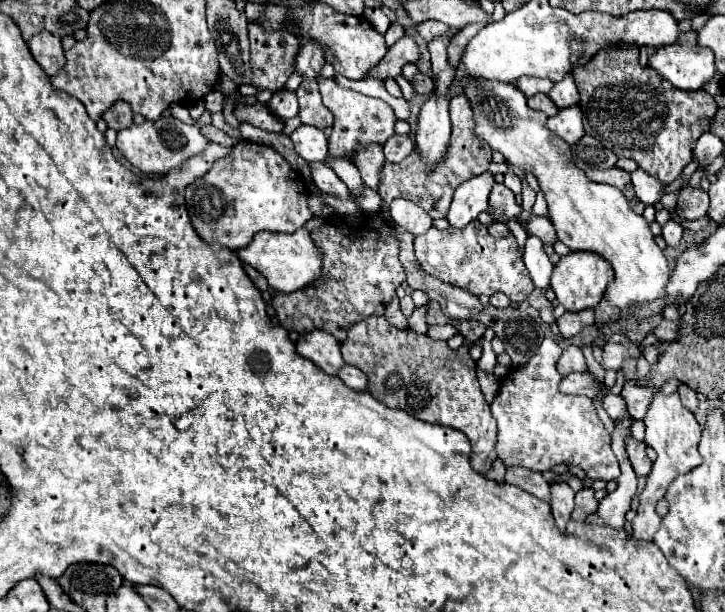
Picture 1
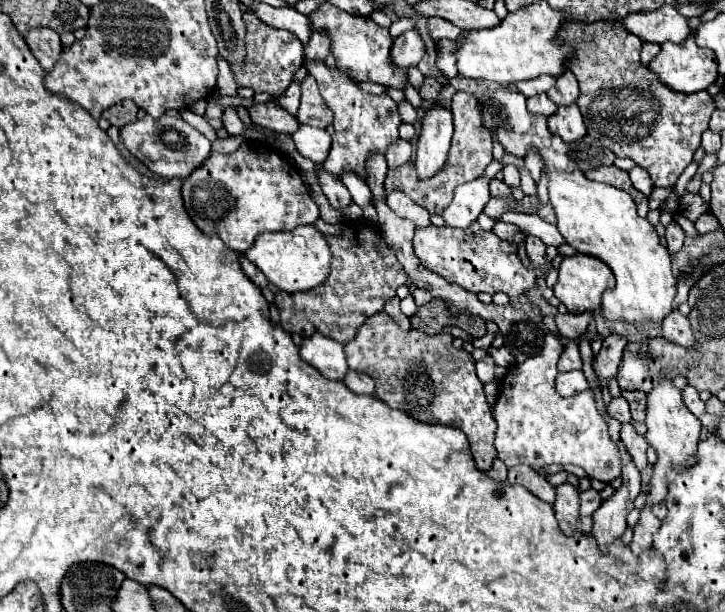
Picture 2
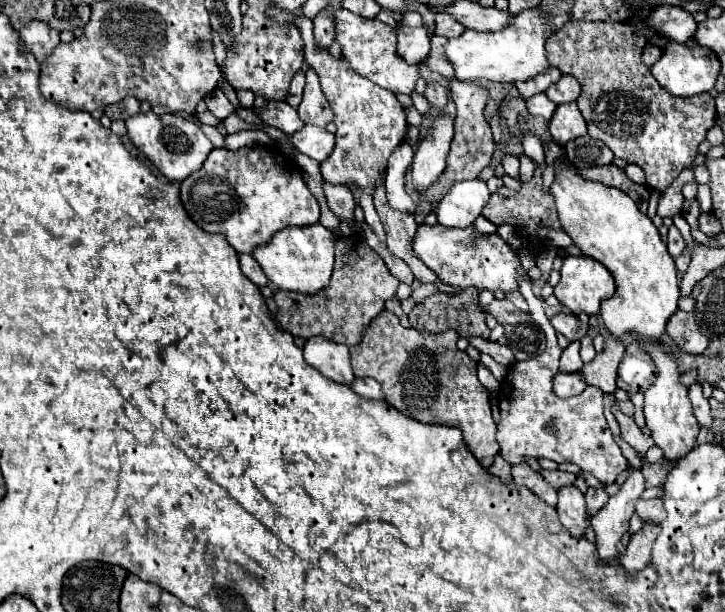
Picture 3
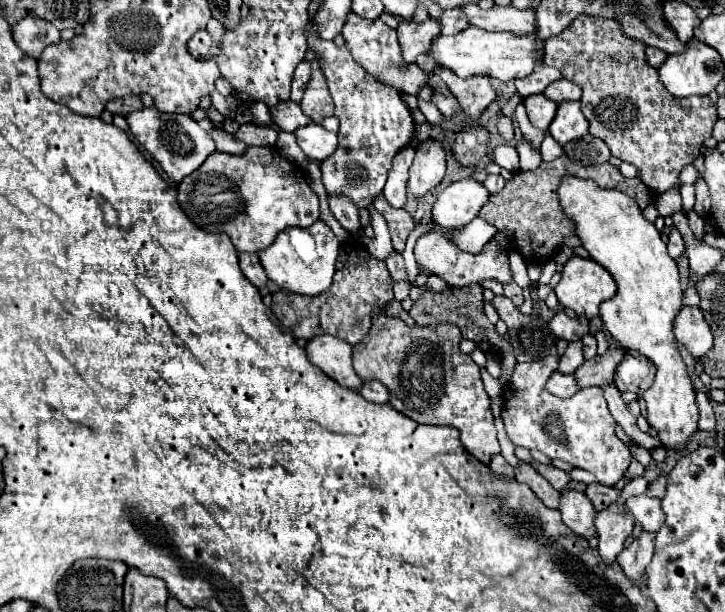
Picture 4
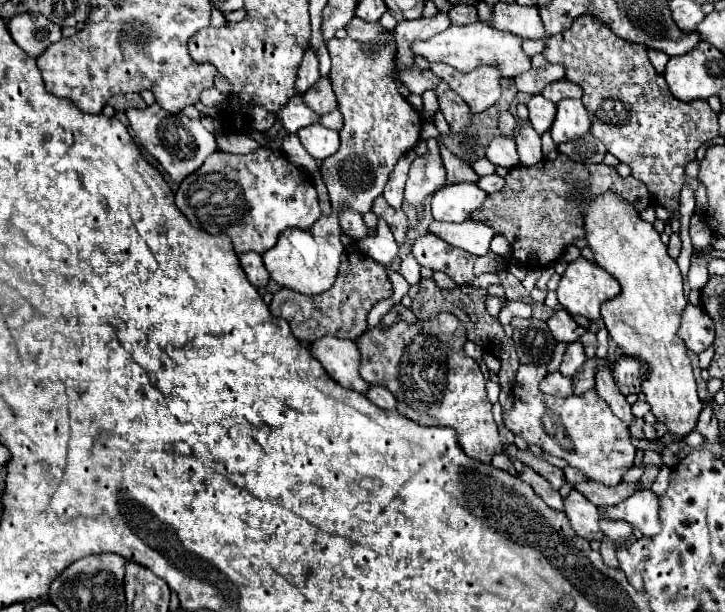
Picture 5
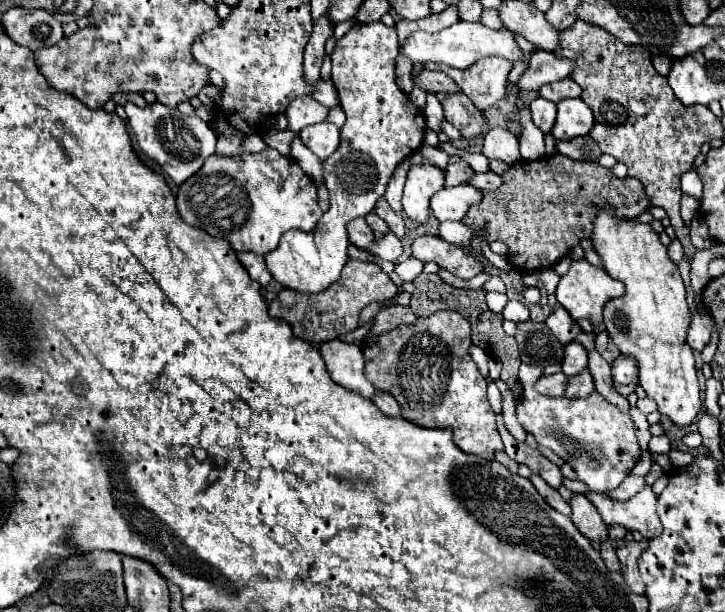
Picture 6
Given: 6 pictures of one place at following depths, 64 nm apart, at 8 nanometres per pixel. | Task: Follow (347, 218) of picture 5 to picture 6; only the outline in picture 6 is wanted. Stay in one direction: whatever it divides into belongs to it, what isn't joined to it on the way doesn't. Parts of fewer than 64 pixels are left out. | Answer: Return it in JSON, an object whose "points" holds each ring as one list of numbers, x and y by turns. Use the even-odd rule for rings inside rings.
{"points":[[356,218,356,220,350,220,350,224,346,224,346,230,348,230,348,236,350,236,350,242,356,246,356,248,368,248,370,242,374,240,374,234,370,230,370,226,366,224,364,218]]}

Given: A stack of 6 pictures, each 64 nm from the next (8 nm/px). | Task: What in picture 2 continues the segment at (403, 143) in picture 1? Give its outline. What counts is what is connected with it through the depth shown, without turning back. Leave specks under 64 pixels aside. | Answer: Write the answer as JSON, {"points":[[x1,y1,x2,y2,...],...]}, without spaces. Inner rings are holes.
{"points":[[394,140,394,144,390,144,390,148,386,150,386,160,388,160,388,166,390,168,398,168,400,164,408,162,412,156,412,146,408,140]]}

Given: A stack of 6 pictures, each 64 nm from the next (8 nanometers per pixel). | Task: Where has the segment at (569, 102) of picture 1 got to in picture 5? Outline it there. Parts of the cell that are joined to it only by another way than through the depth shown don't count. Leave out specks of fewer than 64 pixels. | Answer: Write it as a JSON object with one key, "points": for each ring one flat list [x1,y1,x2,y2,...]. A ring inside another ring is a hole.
{"points":[[556,80,554,84,548,84,542,92,544,98,552,100,552,102,560,102,564,98,582,98,582,88,570,80]]}

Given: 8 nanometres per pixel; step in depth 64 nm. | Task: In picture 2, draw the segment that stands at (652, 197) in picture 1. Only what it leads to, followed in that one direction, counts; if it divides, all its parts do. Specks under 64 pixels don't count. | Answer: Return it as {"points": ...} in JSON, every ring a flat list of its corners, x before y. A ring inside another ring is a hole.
{"points":[[634,166,634,168,630,170,630,180,632,180,634,188,638,188,638,192,642,192,642,194,646,194,646,196,650,198,652,190,654,190,654,184,652,184,650,176,644,172,644,168]]}

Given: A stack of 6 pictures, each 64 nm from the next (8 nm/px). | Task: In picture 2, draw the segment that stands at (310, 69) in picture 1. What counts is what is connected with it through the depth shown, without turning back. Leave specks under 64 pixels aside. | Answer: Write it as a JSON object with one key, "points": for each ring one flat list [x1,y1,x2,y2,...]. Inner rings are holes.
{"points":[[312,32,310,36,310,42,304,46,304,62,310,62,310,60,326,60,330,52,330,40,326,34,322,32]]}

